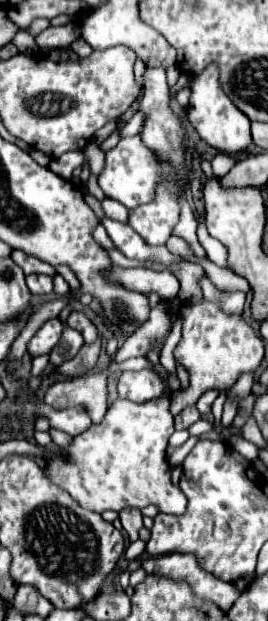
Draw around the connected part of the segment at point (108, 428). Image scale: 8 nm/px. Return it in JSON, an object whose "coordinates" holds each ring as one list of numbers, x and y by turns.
{"coordinates":[[159,375,159,379,165,387,159,397,145,403,117,399,107,409,105,419,77,435,69,449,63,451,55,443,47,447,47,451,67,455,67,459,59,457,47,465,51,481,69,491,85,509,101,513,107,509,121,511,123,507,143,509,147,505,157,505,159,511,167,515,185,513,187,503,183,501,181,489,171,485,169,463,165,457,167,441,175,431,173,415,169,413,171,387,163,375]]}

